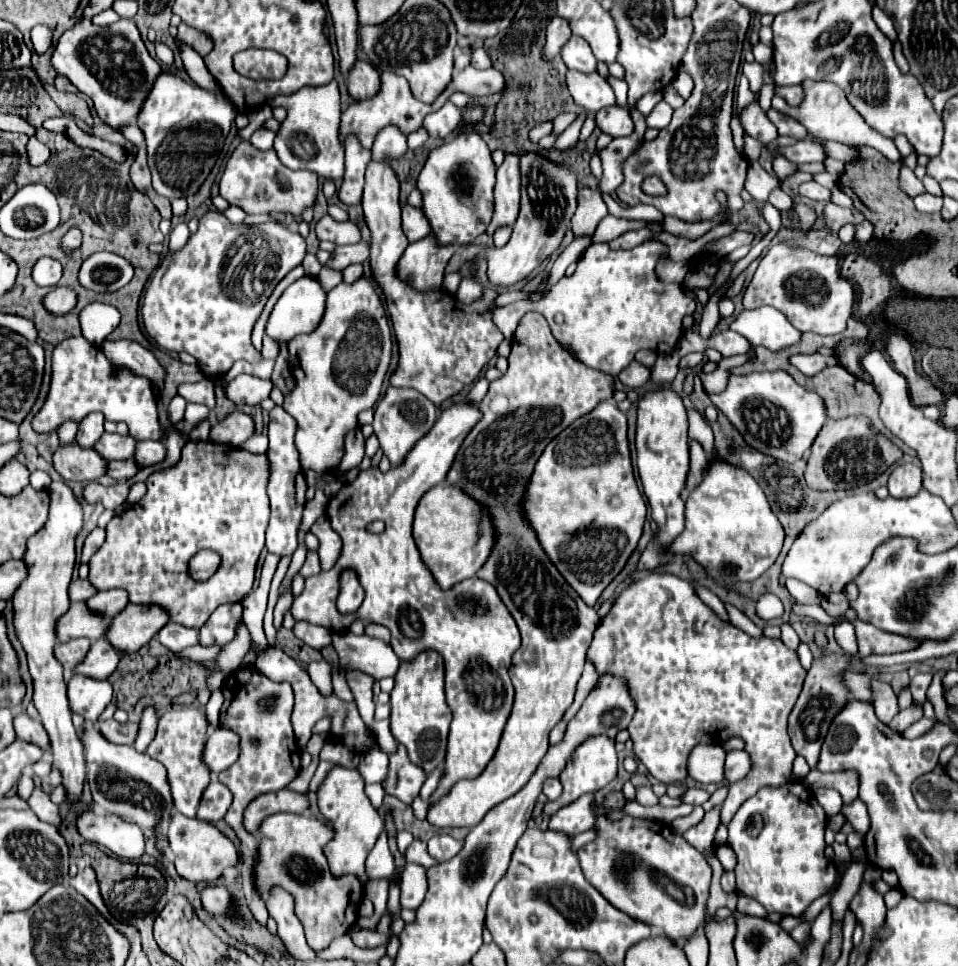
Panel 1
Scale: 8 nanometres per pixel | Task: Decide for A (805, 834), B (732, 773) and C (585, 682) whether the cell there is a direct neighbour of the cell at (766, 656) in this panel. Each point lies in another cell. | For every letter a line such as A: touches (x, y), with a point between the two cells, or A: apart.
A: touches (754, 795)
B: touches (751, 768)
C: touches (593, 666)

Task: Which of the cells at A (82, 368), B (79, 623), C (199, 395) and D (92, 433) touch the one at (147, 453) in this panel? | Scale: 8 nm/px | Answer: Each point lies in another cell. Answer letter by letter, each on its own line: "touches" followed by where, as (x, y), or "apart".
A: touches (149, 440)
B: apart
C: apart
D: apart

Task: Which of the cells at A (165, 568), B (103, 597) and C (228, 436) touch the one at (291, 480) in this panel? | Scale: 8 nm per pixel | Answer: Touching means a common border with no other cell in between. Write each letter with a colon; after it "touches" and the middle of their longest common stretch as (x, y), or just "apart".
A: touches (268, 500)
B: apart
C: apart

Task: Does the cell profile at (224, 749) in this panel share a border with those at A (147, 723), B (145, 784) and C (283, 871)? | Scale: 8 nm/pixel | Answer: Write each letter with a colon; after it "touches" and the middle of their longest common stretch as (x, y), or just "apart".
A: apart
B: apart
C: apart

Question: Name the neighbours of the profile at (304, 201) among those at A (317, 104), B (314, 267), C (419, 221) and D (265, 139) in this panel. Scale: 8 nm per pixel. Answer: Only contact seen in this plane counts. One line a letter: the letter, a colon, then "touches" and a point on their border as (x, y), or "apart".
A: touches (291, 168)
B: apart
C: apart
D: touches (257, 148)

